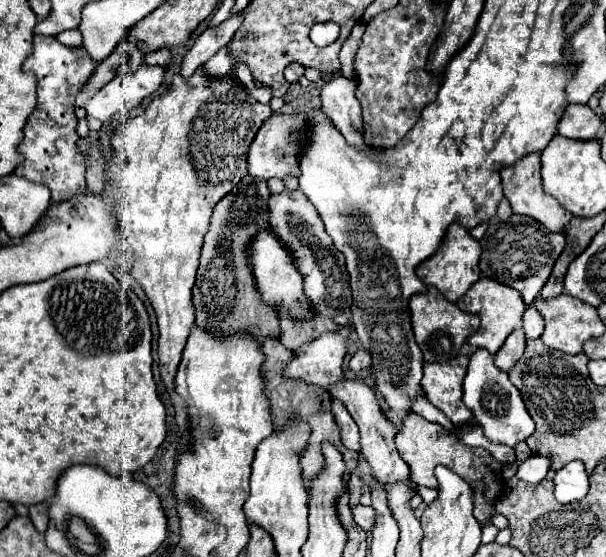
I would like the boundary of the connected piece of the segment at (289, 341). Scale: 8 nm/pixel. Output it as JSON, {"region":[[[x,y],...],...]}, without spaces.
{"region":[[[280,312],[280,342],[288,348],[288,350],[296,350],[298,346],[302,346],[308,340],[318,338],[322,332],[330,332],[336,330],[336,324],[330,318],[324,316],[316,316],[312,320],[306,322],[294,322],[290,318],[286,318]]]}

